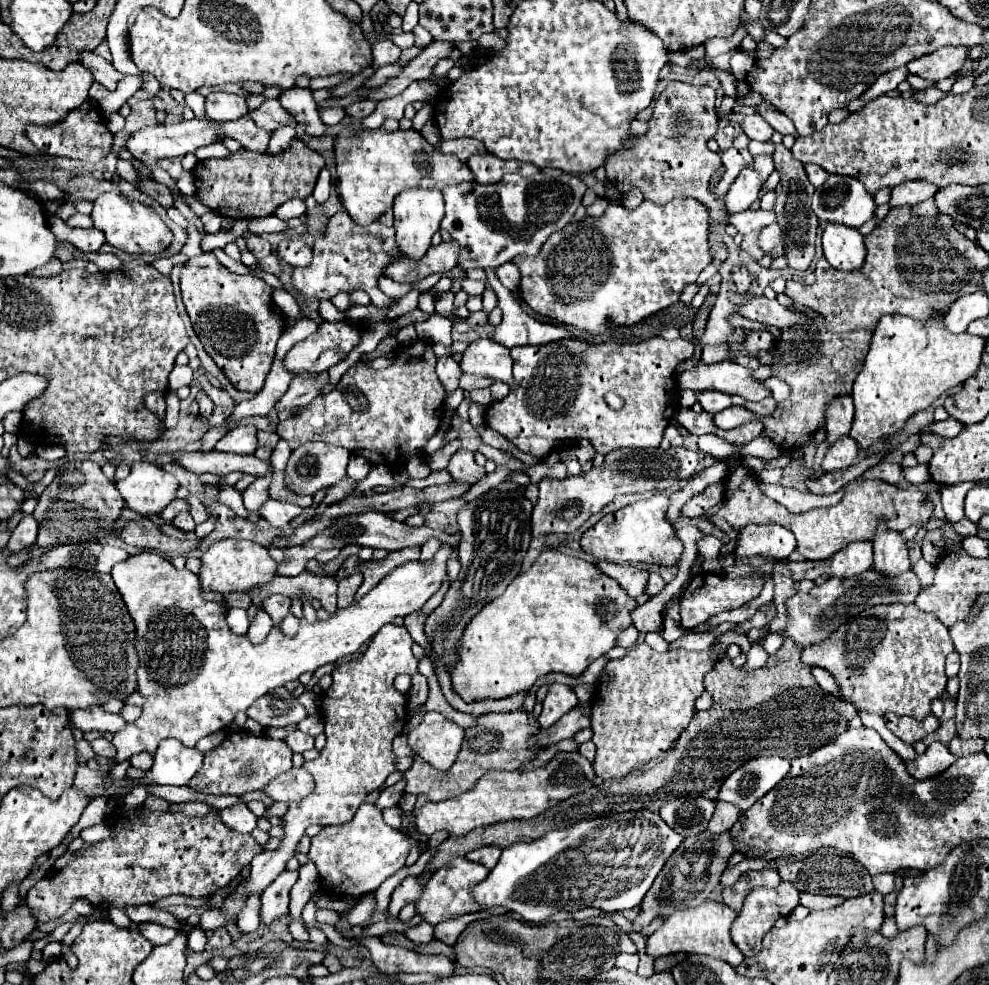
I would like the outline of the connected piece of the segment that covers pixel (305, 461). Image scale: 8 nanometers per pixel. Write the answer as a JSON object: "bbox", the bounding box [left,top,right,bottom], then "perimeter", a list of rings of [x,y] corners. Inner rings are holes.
{"bbox":[283,443,351,495],"perimeter":[[[305,443],[291,453],[283,485],[295,495],[315,495],[345,477],[350,458],[351,453],[335,446]]]}

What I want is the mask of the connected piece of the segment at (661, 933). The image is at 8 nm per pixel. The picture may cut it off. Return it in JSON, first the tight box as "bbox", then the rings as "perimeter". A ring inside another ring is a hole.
{"bbox":[647,901,745,967],"perimeter":[[[705,901],[699,907],[693,909],[681,909],[675,911],[665,919],[665,923],[653,931],[647,937],[647,953],[651,957],[661,957],[661,955],[671,955],[671,953],[689,953],[689,955],[709,955],[709,957],[719,957],[727,961],[731,967],[741,965],[745,959],[743,953],[733,945],[729,937],[731,923],[735,921],[737,913],[727,907],[725,903],[715,903],[715,901]]]}

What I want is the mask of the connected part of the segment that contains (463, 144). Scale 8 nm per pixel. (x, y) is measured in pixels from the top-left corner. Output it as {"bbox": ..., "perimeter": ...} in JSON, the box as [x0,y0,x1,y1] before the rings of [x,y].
{"bbox":[439,139,487,163],"perimeter":[[[451,139],[451,141],[441,141],[439,145],[441,153],[449,153],[455,155],[461,163],[467,163],[467,159],[475,153],[487,153],[485,145],[479,143],[477,139]]]}

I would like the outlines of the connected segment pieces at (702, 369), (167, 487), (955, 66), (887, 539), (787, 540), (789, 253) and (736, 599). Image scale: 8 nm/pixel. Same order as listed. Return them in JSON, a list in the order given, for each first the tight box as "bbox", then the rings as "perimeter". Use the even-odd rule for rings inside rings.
[{"bbox":[679,361,771,401],"perimeter":[[[723,361],[715,365],[697,365],[679,375],[679,387],[691,391],[715,389],[729,395],[739,395],[747,401],[761,401],[771,395],[763,381],[755,379],[749,369]]]},{"bbox":[117,461,179,517],"perimeter":[[[139,461],[131,465],[131,475],[125,481],[117,481],[117,489],[131,511],[139,513],[141,517],[151,517],[151,515],[161,515],[161,511],[175,499],[179,483],[175,475],[163,471],[161,467],[151,465],[147,461]]]},{"bbox":[907,47,967,83],"perimeter":[[[941,47],[929,55],[923,55],[907,65],[909,75],[917,75],[931,83],[957,73],[965,63],[967,47]]]},{"bbox":[873,523,911,577],"perimeter":[[[879,523],[877,537],[873,539],[873,551],[875,551],[873,569],[883,577],[895,577],[911,569],[905,541],[901,539],[899,533],[887,531],[883,523]]]},{"bbox":[734,525,796,565],"perimeter":[[[747,525],[734,551],[737,565],[744,564],[751,555],[770,556],[773,559],[787,558],[796,548],[796,540],[789,530],[777,525]]]},{"bbox":[773,143,817,271],"perimeter":[[[783,143],[777,145],[775,155],[773,155],[773,161],[775,161],[775,169],[781,171],[781,181],[779,181],[779,185],[775,187],[777,199],[775,199],[773,211],[775,211],[775,215],[777,215],[779,227],[783,227],[785,259],[787,259],[787,265],[789,265],[791,269],[805,271],[805,269],[809,269],[809,265],[811,265],[811,261],[813,261],[813,255],[815,255],[817,217],[813,215],[813,209],[811,209],[811,197],[813,197],[813,193],[815,193],[815,187],[809,183],[803,165],[801,165],[797,159],[793,159],[791,151],[789,151]]]},{"bbox":[679,573,763,629],"perimeter":[[[709,573],[697,575],[691,581],[689,591],[685,591],[685,595],[679,601],[681,625],[685,629],[695,629],[699,623],[707,621],[709,617],[713,617],[713,615],[717,615],[721,611],[739,609],[745,603],[753,601],[755,597],[759,597],[761,589],[763,589],[763,579],[749,579],[749,577],[745,577],[745,579],[729,579],[729,577],[723,577],[723,575],[709,575]]]}]

